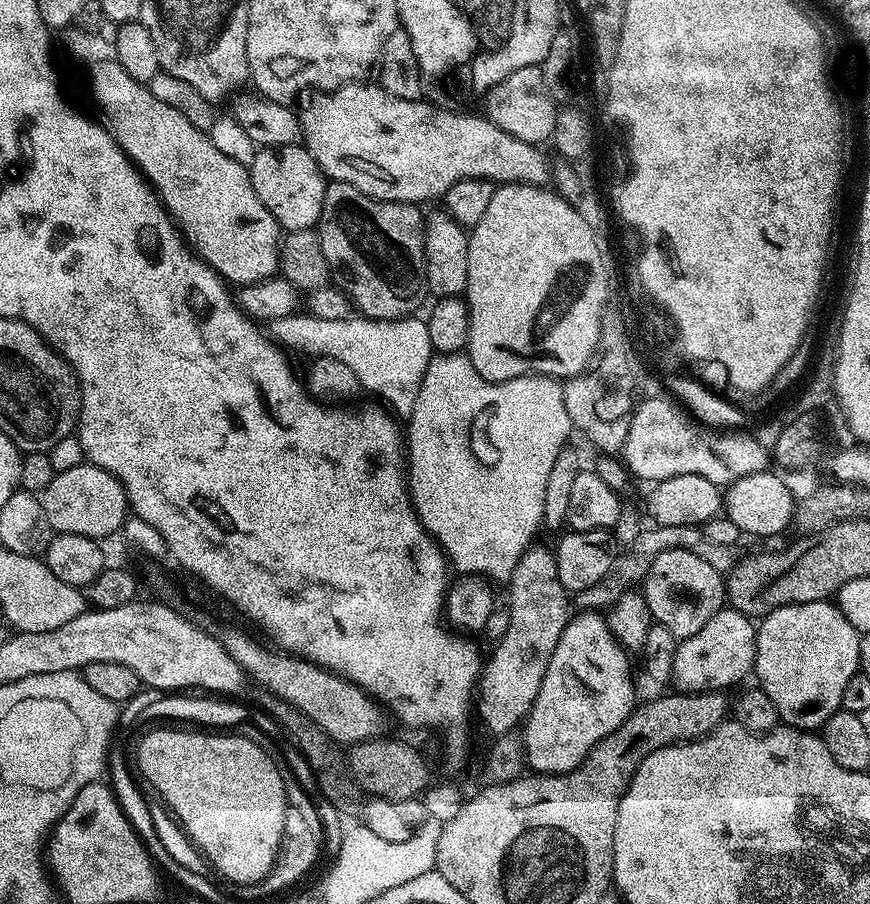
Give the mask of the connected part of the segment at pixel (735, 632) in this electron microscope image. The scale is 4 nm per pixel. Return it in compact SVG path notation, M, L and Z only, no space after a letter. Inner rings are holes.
M725 606L698 630L698 634L683 637L677 643L672 666L671 683L677 684L684 694L694 692L720 692L731 684L739 685L744 675L753 671L756 663L757 625L749 617Z

